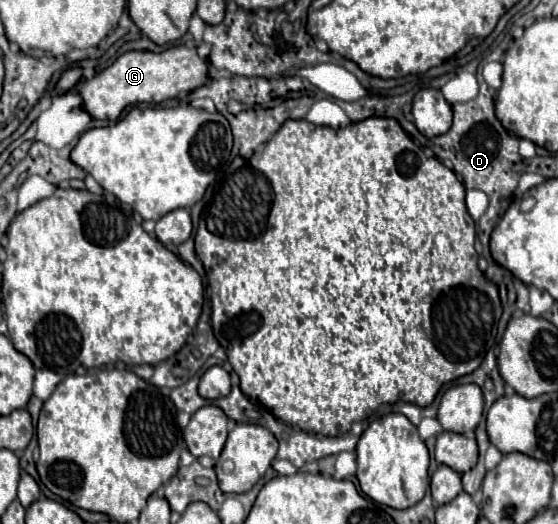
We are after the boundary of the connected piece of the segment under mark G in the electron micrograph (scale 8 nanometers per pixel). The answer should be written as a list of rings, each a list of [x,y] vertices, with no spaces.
[[[175,45],[163,52],[129,50],[121,54],[109,68],[85,80],[77,92],[81,96],[83,108],[97,120],[117,120],[119,114],[129,104],[159,104],[163,100],[175,98],[179,92],[191,92],[209,80],[207,62],[197,56],[195,48]]]

